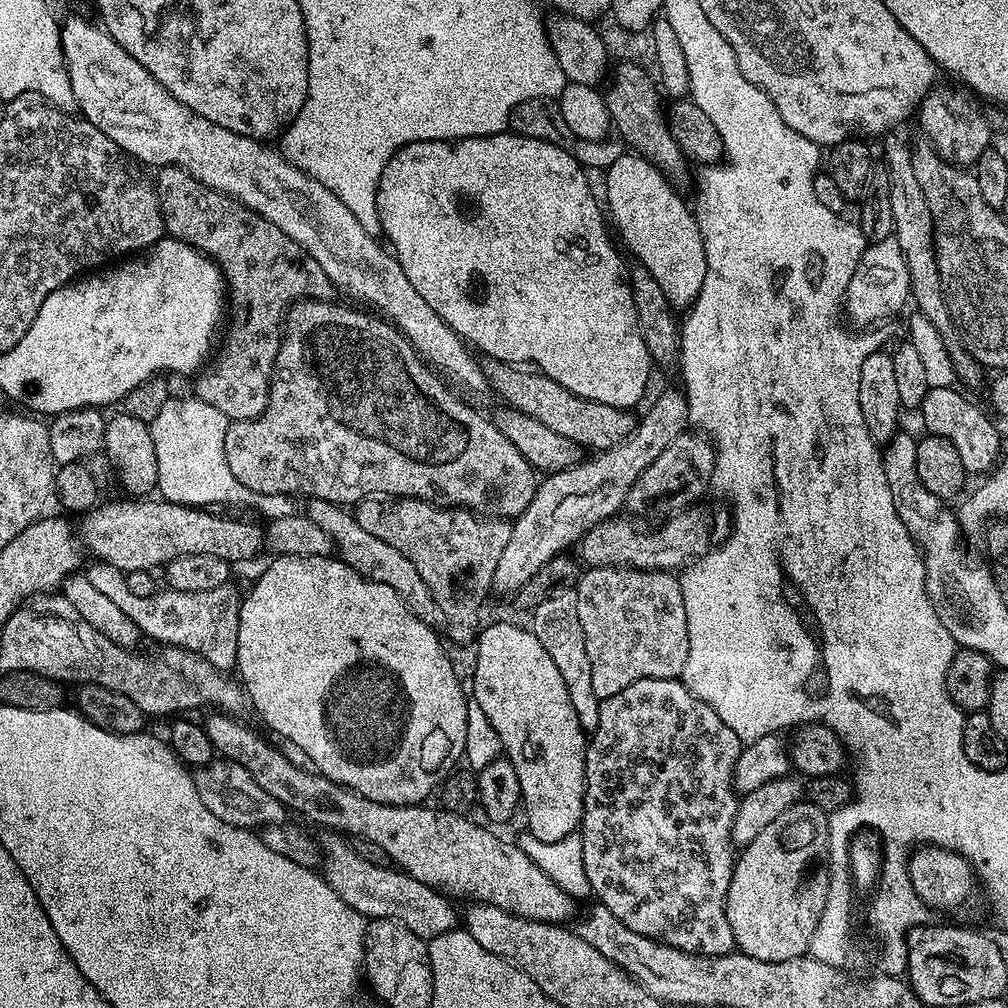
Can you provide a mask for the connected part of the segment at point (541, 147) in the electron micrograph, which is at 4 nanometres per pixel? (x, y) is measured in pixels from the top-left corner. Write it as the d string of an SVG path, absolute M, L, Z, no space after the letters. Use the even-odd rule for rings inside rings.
M511 130L500 132L497 136L479 136L465 140L410 142L398 149L390 162L386 162L386 170L382 170L382 178L376 191L376 209L380 215L383 239L390 245L402 270L406 270L406 278L410 278L414 290L418 290L418 294L426 298L430 310L442 317L465 344L477 353L485 352L485 357L501 360L503 364L531 366L543 376L558 382L558 386L578 394L578 398L632 410L648 388L648 379L652 376L654 365L651 354L646 350L646 342L641 341L632 285L626 282L626 264L612 264L612 256L610 260L604 258L604 252L608 252L613 243L608 237L608 224L601 201L597 193L596 196L592 193L588 176L589 173L581 168L569 149L542 142L538 138L517 136Z

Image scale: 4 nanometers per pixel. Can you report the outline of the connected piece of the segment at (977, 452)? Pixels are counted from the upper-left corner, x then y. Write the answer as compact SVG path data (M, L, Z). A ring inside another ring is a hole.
M955 387L929 388L926 398L920 403L918 415L924 419L924 424L928 427L925 429L931 435L946 438L952 443L954 450L958 450L965 473L991 473L1002 456L1000 432L992 425L993 417L987 411L984 413L978 405L971 404L962 393L956 391Z

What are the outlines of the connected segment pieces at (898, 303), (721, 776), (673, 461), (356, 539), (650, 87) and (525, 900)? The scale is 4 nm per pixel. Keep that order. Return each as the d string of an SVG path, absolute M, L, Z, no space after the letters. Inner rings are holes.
M894 238L873 240L865 247L860 265L850 278L850 286L844 295L843 311L856 326L870 326L879 320L888 320L895 312L900 312L910 300L910 274L908 263L902 254L902 246Z
M642 678L638 682L630 682L626 690L618 690L618 694L600 701L598 726L587 741L588 749L584 755L584 816L580 819L578 833L582 840L586 876L592 887L591 895L602 906L606 906L606 910L610 910L610 914L614 914L618 922L630 926L634 934L642 934L646 938L657 940L659 944L668 944L683 952L693 952L696 956L724 956L736 948L724 903L730 890L734 863L734 845L731 841L734 814L740 805L737 790L732 784L734 762L738 762L738 754L742 747L740 738L741 733L730 730L730 726L726 726L722 718L718 718L718 714L714 714L714 710L706 706L706 702L690 694L690 690L680 678Z
M685 432L679 435L668 448L663 450L630 488L625 509L638 518L661 516L691 507L704 492L707 493L716 465L716 451L701 435Z
M313 500L310 507L312 507L310 509L312 521L330 534L344 563L360 576L394 589L398 598L402 599L402 604L419 620L428 622L432 620L432 616L437 615L436 603L433 600L433 595L430 594L429 587L422 579L422 574L418 573L412 561L404 554L395 550L394 546L382 542L380 538L375 538L367 530L362 530L362 526L358 526L355 515L341 505L331 504L325 500Z
M624 60L620 65L613 67L610 72L610 79L607 81L608 90L603 93L605 104L609 110L611 127L615 135L629 149L635 150L646 160L659 166L665 173L672 174L672 171L685 163L686 157L681 152L678 142L668 128L668 118L665 109L660 109L661 89L657 81L648 77L648 72L640 64L632 60Z
M228 714L215 715L203 721L204 732L210 738L213 753L219 754L230 762L238 762L238 766L243 766L250 773L250 778L254 778L254 782L258 782L258 786L262 786L262 790L270 794L270 798L278 798L278 802L282 802L289 813L297 812L298 815L305 816L306 819L313 820L324 828L332 828L328 830L336 834L370 839L390 854L397 869L407 872L412 879L429 884L431 888L449 897L465 896L468 902L493 904L515 916L521 916L526 920L536 920L539 923L563 925L575 914L577 901L568 896L540 870L516 842L503 840L502 837L495 836L488 828L479 828L474 821L468 820L472 818L467 815L459 816L453 812L443 812L440 808L419 804L370 802L370 798L362 798L362 794L341 784L335 784L330 778L321 776L307 767L304 769L291 764L282 753L267 744L262 737L251 732L246 725L239 724L236 721L239 719Z

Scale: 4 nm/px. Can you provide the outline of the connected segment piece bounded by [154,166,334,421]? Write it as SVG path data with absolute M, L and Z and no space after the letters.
M164 166L154 176L154 187L160 198L160 209L164 215L164 231L173 240L186 242L191 248L212 257L220 266L224 274L226 296L230 301L230 320L228 337L219 345L218 351L205 363L202 371L195 377L195 399L210 402L222 414L228 416L229 421L257 420L266 410L270 382L276 355L280 349L282 329L286 323L286 313L293 304L301 300L332 300L334 285L331 278L274 222L266 222L254 210L250 210L242 202L224 192L216 192L198 182L186 170L175 166Z

